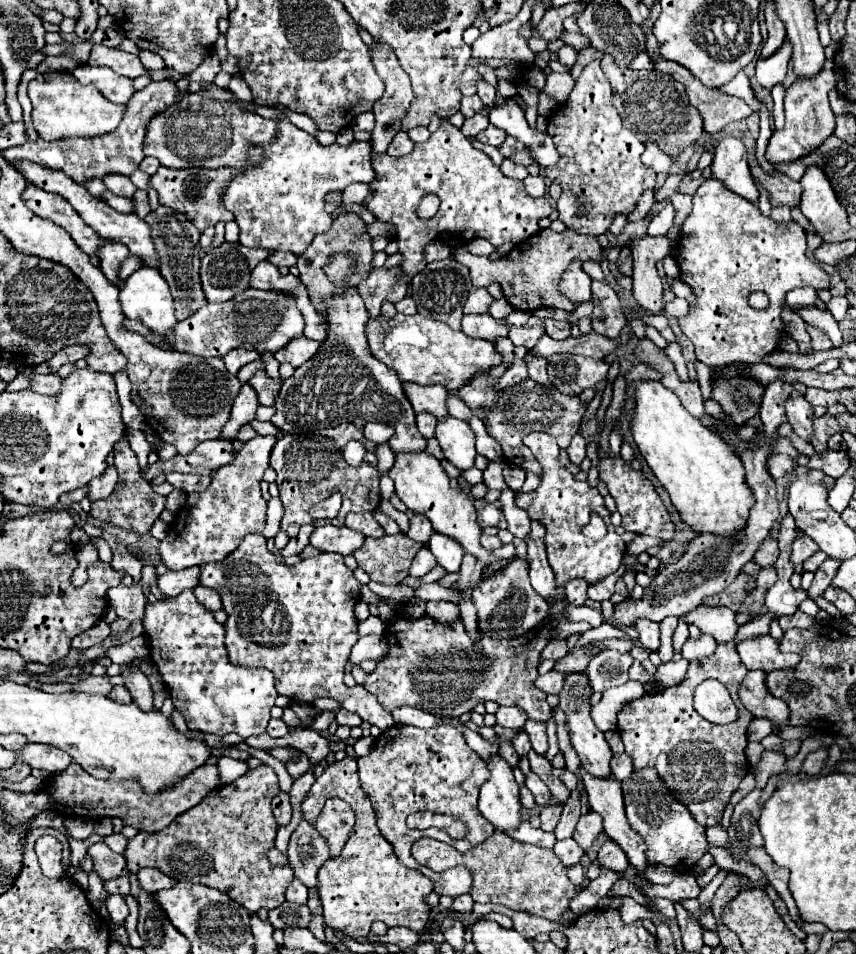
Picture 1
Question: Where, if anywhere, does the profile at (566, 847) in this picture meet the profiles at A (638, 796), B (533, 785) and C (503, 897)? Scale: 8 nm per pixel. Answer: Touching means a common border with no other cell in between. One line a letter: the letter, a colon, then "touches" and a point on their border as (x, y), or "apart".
A: apart
B: apart
C: touches (559, 859)

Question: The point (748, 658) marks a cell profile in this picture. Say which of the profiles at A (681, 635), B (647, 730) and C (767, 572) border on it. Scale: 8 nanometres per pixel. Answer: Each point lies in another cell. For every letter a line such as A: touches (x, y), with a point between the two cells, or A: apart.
A: apart
B: touches (740, 659)
C: apart

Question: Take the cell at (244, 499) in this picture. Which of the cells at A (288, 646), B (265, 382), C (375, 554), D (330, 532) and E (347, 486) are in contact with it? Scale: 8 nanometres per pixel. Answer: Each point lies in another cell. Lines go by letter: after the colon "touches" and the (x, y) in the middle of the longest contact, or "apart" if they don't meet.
A: touches (232, 551)
B: apart
C: apart
D: apart
E: touches (271, 451)

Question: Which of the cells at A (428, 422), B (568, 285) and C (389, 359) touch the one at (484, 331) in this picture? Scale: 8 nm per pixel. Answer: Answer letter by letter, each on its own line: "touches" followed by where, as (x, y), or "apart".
A: apart
B: apart
C: touches (476, 338)

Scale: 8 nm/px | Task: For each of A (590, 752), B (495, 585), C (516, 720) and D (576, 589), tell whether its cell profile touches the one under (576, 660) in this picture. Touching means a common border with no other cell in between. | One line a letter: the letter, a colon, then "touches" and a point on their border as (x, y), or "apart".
A: touches (575, 671)
B: apart
C: apart
D: apart

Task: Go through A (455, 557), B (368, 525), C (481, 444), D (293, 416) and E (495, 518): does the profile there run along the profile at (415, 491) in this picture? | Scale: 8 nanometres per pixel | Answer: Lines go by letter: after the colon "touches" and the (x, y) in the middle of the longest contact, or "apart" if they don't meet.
A: touches (452, 538)
B: apart
C: apart
D: touches (409, 452)
E: touches (476, 514)

